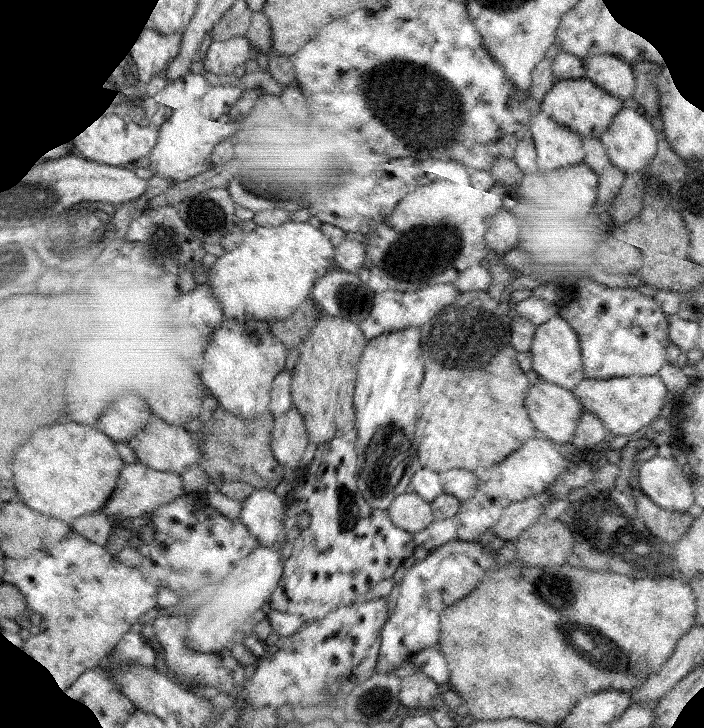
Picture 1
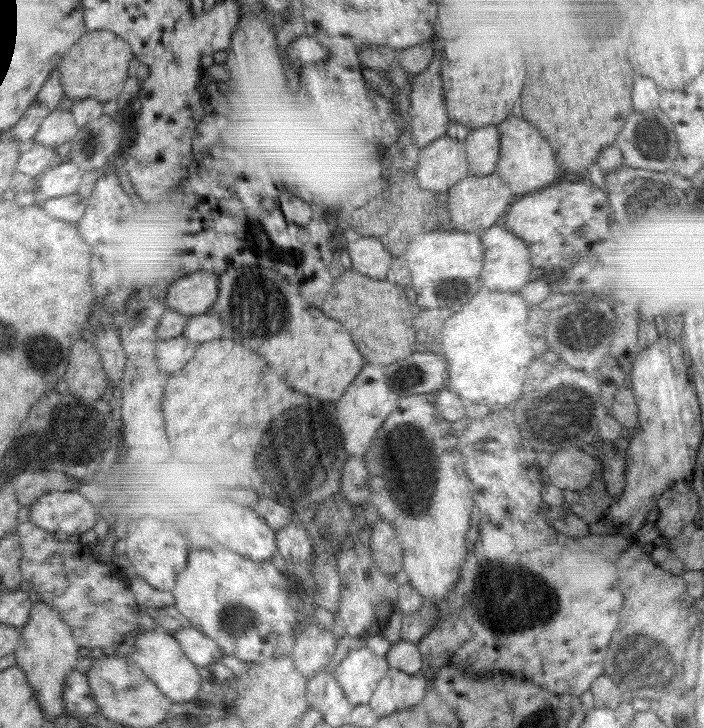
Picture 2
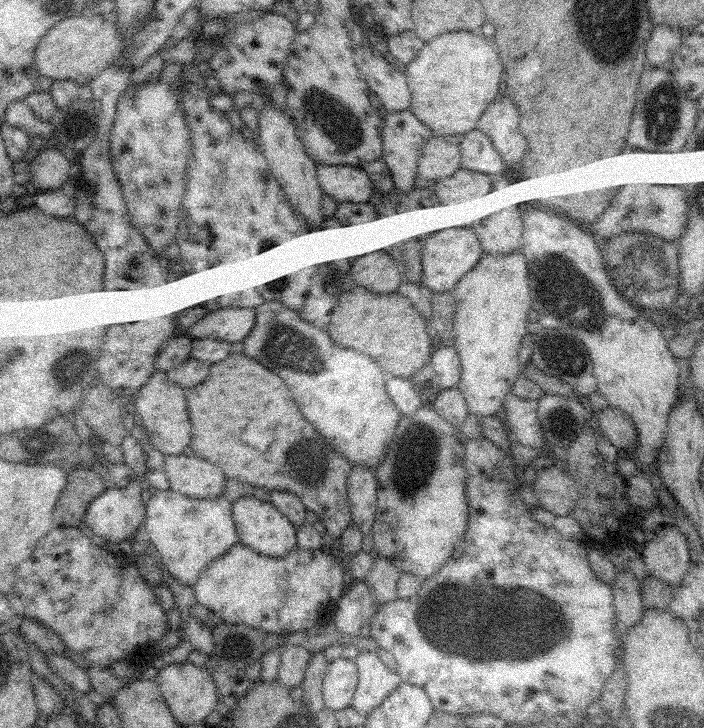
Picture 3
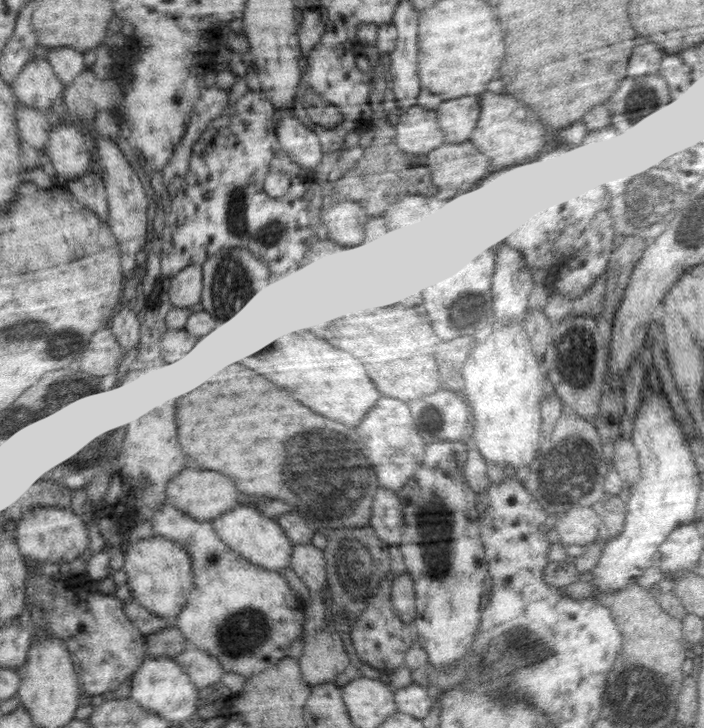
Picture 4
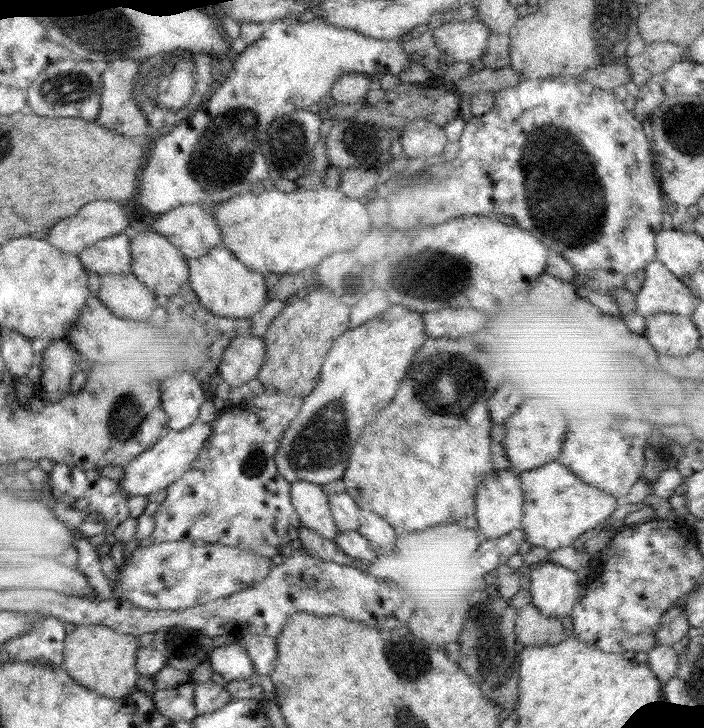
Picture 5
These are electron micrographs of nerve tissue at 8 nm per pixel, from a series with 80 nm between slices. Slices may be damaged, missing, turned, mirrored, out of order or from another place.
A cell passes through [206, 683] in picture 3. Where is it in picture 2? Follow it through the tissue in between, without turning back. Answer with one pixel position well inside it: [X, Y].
[161, 659]

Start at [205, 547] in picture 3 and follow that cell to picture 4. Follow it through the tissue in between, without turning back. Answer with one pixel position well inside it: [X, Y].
[159, 573]

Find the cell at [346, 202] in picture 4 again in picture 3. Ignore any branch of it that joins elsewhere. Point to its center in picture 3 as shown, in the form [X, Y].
[375, 270]

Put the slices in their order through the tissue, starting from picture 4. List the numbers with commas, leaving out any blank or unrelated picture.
4, 2, 1, 5, 3

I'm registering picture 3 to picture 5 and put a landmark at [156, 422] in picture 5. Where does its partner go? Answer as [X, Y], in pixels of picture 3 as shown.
[324, 150]

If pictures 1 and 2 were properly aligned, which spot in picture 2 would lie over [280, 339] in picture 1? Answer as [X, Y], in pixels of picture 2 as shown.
[434, 306]

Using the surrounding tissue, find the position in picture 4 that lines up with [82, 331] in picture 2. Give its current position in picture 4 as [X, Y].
[106, 326]

